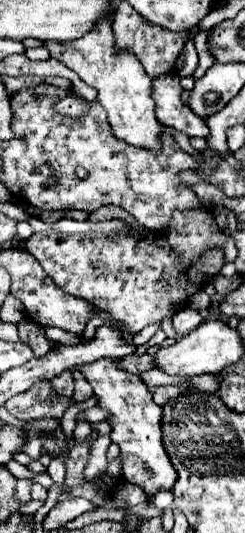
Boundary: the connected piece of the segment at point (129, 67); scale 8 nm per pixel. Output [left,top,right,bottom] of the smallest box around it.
[45,18,161,150]

